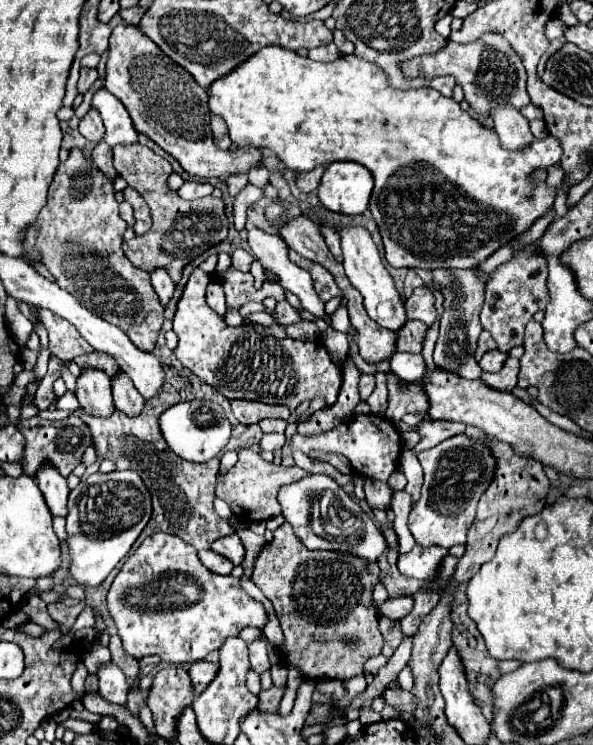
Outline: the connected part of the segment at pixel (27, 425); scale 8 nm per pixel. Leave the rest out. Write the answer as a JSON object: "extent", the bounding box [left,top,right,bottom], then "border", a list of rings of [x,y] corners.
{"extent":[18,414,92,478],"border":[[[72,414],[70,418],[62,420],[62,422],[50,422],[50,420],[44,420],[40,416],[34,416],[34,418],[28,418],[28,420],[22,420],[20,422],[20,430],[26,438],[26,450],[22,454],[22,460],[18,462],[24,470],[26,476],[36,476],[38,468],[48,462],[50,466],[58,468],[58,472],[68,478],[72,474],[72,470],[82,462],[82,454],[84,450],[92,444],[92,434],[90,434],[90,428],[80,420],[80,416]]]}

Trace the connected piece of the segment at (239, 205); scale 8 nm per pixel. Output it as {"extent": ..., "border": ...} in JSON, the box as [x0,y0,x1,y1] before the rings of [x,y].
{"extent":[234,184,263,231],"border":[[[252,184],[247,185],[234,200],[234,227],[241,231],[245,227],[247,208],[252,202],[263,197],[263,190]]]}

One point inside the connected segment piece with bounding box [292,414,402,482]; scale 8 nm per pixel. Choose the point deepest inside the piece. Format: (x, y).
(372, 445)

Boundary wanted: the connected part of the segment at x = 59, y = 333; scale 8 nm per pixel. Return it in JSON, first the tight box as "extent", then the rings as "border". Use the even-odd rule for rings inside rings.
{"extent":[40,308,94,360],"border":[[[40,308],[40,318],[48,330],[48,336],[50,336],[48,348],[54,356],[62,360],[74,360],[80,354],[94,352],[94,348],[80,336],[76,326],[72,326],[68,320],[42,308]]]}

